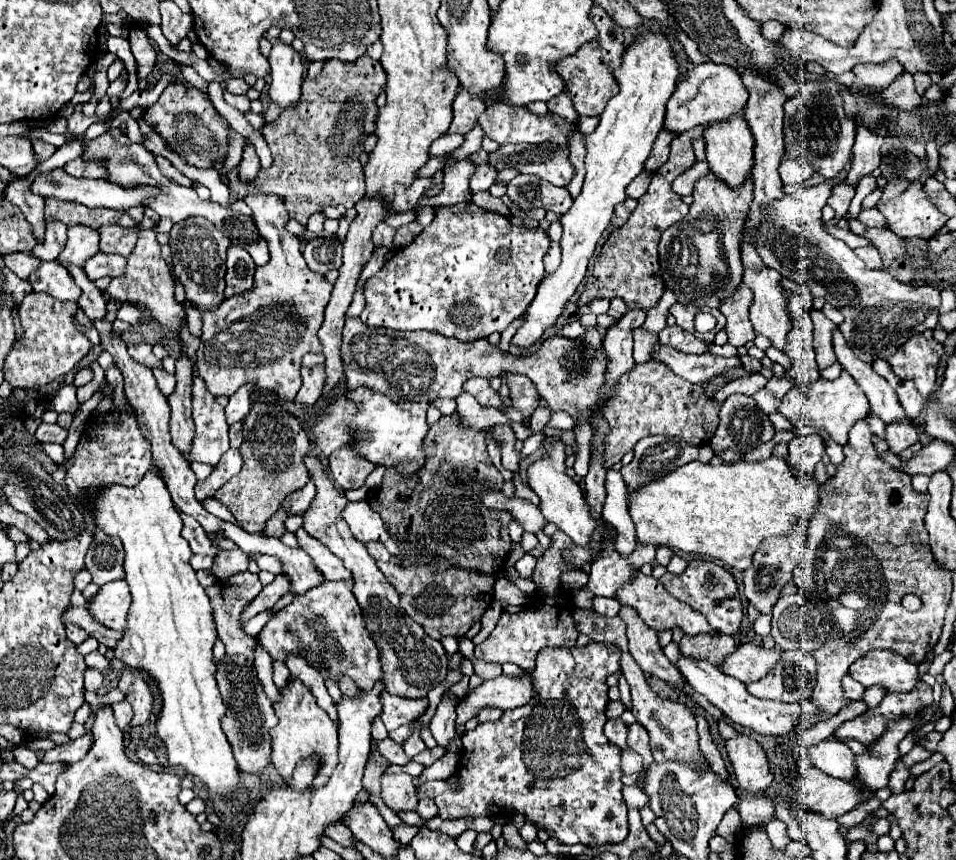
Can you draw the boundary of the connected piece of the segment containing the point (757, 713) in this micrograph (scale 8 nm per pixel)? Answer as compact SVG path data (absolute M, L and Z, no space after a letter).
M680 657L676 667L680 669L680 673L688 681L688 685L692 685L692 689L696 693L704 695L712 705L716 705L732 723L748 727L748 729L752 729L760 735L772 735L772 737L788 735L794 727L798 727L798 723L800 723L798 717L812 719L812 721L822 721L824 719L824 711L816 703L810 703L810 701L800 701L800 705L802 705L802 711L800 711L798 703L758 699L758 697L748 693L744 683L740 683L738 679L730 679L730 675L724 675L720 669L716 669L714 665L710 665L706 661L694 661L694 659L688 659L688 657Z

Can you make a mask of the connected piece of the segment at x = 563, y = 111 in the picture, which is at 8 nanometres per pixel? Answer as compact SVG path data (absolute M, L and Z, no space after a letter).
M560 93L558 97L550 99L550 101L548 101L548 111L554 113L554 115L560 115L560 117L566 119L568 123L576 123L576 121L580 119L578 111L574 111L572 99L568 99L566 93Z

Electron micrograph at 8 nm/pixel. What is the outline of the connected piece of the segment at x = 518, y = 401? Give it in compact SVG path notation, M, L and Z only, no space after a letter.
M506 373L506 381L508 381L508 389L510 389L512 407L516 407L522 415L530 417L540 401L540 395L538 395L534 383L526 375L514 375L514 373Z

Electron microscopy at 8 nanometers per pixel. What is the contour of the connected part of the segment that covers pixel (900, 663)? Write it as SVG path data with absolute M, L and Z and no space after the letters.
M872 651L862 655L852 667L850 677L864 687L882 685L892 693L906 693L918 683L918 665L890 651Z

